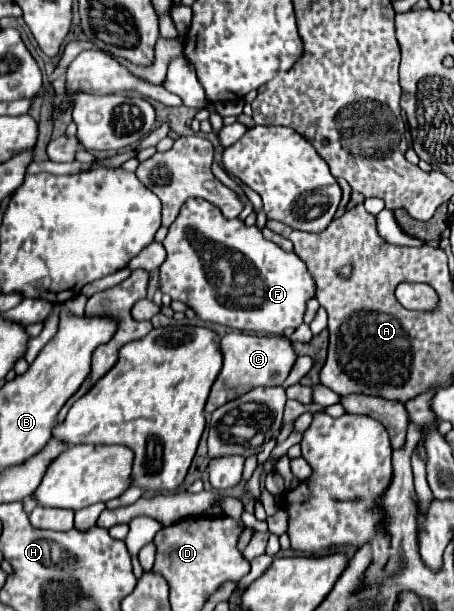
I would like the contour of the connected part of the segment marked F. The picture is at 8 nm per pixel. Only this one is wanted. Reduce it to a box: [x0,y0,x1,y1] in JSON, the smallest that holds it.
[159,197,315,335]

